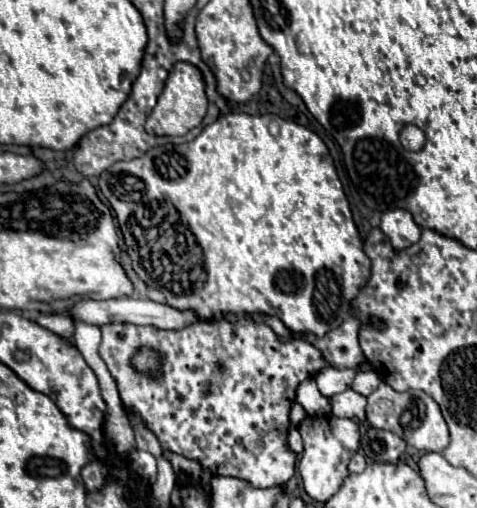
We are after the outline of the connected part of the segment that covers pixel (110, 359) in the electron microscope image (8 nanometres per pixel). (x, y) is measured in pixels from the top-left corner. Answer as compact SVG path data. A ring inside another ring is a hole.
M225 320L199 322L199 324L193 324L193 326L181 328L181 330L159 330L155 326L135 326L135 324L109 324L109 326L101 326L101 334L103 334L103 340L101 340L101 346L99 346L99 354L105 360L109 372L113 374L113 378L117 382L123 408L131 410L135 416L139 416L145 422L145 426L157 436L157 440L159 440L163 450L173 450L173 452L177 452L177 454L181 454L185 458L197 460L203 466L203 470L211 472L211 476L233 476L233 478L249 482L253 488L269 488L269 486L277 486L277 484L283 482L283 460L287 460L287 454L291 450L289 444L287 444L287 430L289 430L291 400L295 400L295 388L297 388L297 384L301 380L317 374L319 370L323 370L327 366L327 362L323 360L321 352L315 346L311 346L305 340L281 342L267 324L263 324L263 322L249 322L249 320L241 320L237 324L229 324ZM141 346L151 348L151 350L161 354L163 362L159 366L159 372L161 372L159 376L155 376L155 374L141 374L141 372L137 372L133 368L131 358L133 358L133 354Z

